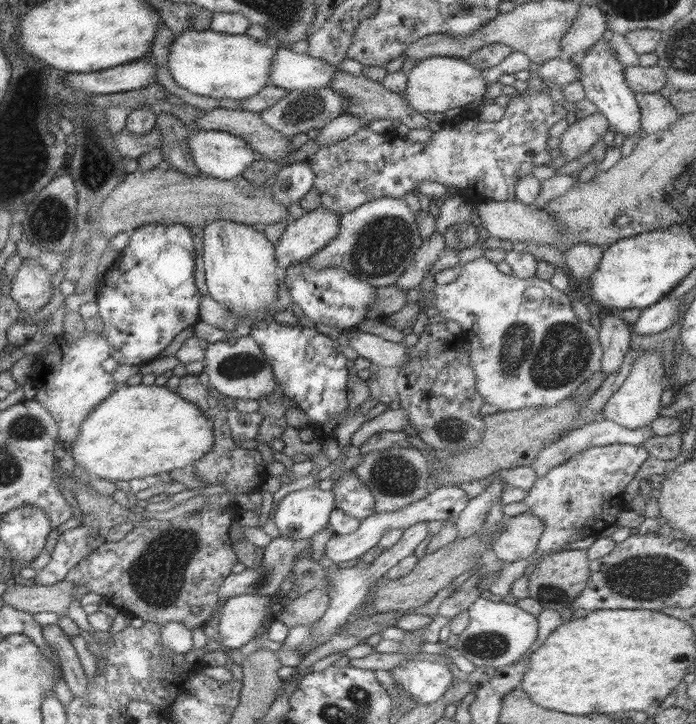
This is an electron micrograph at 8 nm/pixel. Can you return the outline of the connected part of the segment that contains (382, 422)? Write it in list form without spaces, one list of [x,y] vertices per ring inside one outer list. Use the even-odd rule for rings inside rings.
[[[404,407],[397,410],[388,409],[362,424],[359,430],[352,434],[350,443],[354,450],[359,452],[358,449],[362,447],[362,444],[375,434],[384,431],[400,432],[406,426],[410,426],[410,417],[408,417],[408,411]]]

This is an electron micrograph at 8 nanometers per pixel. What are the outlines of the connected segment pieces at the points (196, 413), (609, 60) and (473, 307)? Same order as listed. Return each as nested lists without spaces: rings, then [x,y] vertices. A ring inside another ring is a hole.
[[[124,385],[94,407],[82,421],[70,454],[84,472],[117,481],[170,473],[174,468],[194,466],[212,449],[212,420],[192,402],[168,387]]]
[[[600,40],[592,50],[582,55],[578,65],[581,73],[579,81],[584,88],[586,100],[594,103],[597,112],[608,118],[612,130],[624,134],[626,139],[636,136],[636,134],[642,136],[646,134],[640,122],[641,112],[638,101],[634,96],[634,91],[630,90],[624,79],[624,66],[612,53],[609,45]]]
[[[483,255],[468,263],[462,264],[462,270],[458,278],[444,286],[436,285],[433,295],[436,304],[435,309],[439,314],[447,320],[455,320],[462,328],[460,336],[466,341],[467,347],[469,348],[471,357],[470,364],[472,364],[472,368],[474,368],[474,372],[476,372],[477,376],[477,391],[481,394],[482,398],[484,398],[484,402],[491,404],[491,406],[496,406],[500,411],[554,406],[561,400],[564,400],[564,398],[573,395],[578,386],[582,385],[592,374],[602,368],[603,350],[599,340],[599,330],[596,330],[590,322],[582,321],[578,318],[572,309],[571,296],[568,296],[568,293],[558,290],[558,288],[554,288],[547,280],[534,276],[532,276],[532,278],[518,278],[514,275],[504,274],[498,270],[494,262]]]

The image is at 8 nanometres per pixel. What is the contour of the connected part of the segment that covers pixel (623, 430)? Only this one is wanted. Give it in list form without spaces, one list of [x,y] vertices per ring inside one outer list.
[[[600,418],[593,423],[576,427],[575,429],[572,429],[572,431],[560,436],[560,438],[558,438],[558,440],[554,441],[553,443],[546,445],[546,447],[544,447],[544,449],[538,453],[538,457],[532,461],[531,467],[536,473],[536,479],[538,479],[538,477],[544,477],[544,475],[546,475],[546,473],[548,473],[552,467],[558,466],[558,464],[590,447],[604,446],[614,443],[621,445],[640,446],[654,435],[655,434],[651,425],[632,430],[624,426],[620,426],[611,420]]]

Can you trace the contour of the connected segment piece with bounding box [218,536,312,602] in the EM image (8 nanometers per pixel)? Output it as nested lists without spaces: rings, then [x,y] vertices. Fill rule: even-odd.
[[[287,537],[272,539],[272,542],[264,548],[263,566],[258,569],[246,569],[240,574],[230,574],[218,589],[220,601],[223,602],[232,596],[242,596],[242,594],[258,594],[270,597],[276,590],[280,589],[280,585],[284,578],[293,571],[295,559],[311,547],[311,538],[295,540]]]

